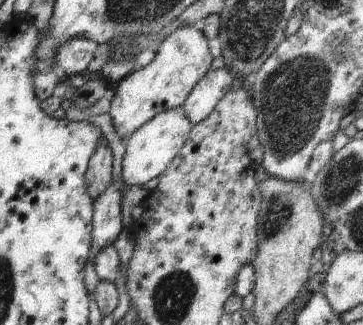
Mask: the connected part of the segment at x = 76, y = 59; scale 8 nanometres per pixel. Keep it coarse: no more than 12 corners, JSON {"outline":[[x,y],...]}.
{"outline":[[73,38],[55,61],[68,76],[87,73],[98,43]]}

